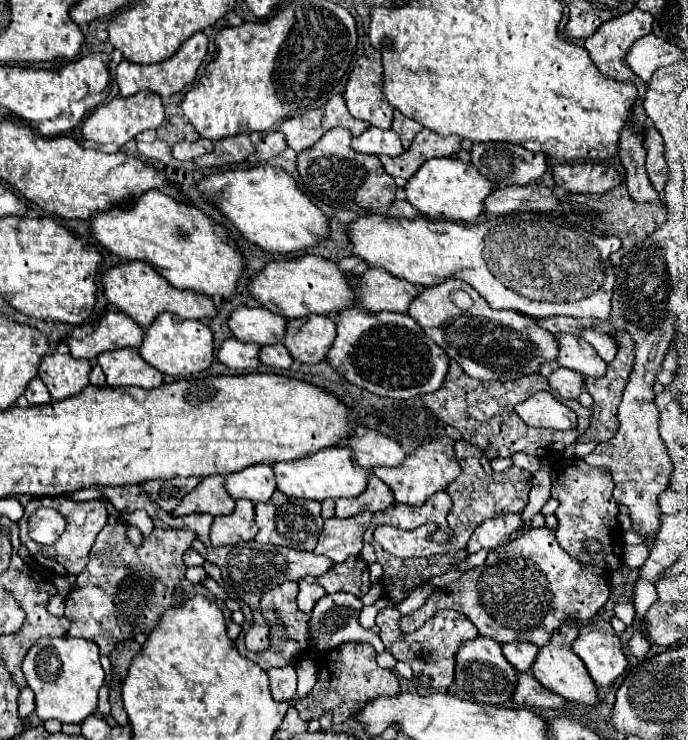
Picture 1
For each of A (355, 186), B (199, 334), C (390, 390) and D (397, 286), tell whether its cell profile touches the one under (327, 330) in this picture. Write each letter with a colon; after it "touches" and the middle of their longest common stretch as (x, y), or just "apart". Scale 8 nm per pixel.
A: apart
B: apart
C: touches (332, 339)
D: apart

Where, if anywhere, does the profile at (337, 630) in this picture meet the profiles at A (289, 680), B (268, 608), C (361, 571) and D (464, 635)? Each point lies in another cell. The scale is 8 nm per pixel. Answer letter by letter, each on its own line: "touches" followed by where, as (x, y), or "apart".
A: apart
B: touches (309, 630)
C: touches (346, 592)
D: touches (382, 641)

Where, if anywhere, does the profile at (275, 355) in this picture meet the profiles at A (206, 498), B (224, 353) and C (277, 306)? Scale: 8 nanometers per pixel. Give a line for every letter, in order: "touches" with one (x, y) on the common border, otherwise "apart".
A: apart
B: touches (258, 354)
C: apart

